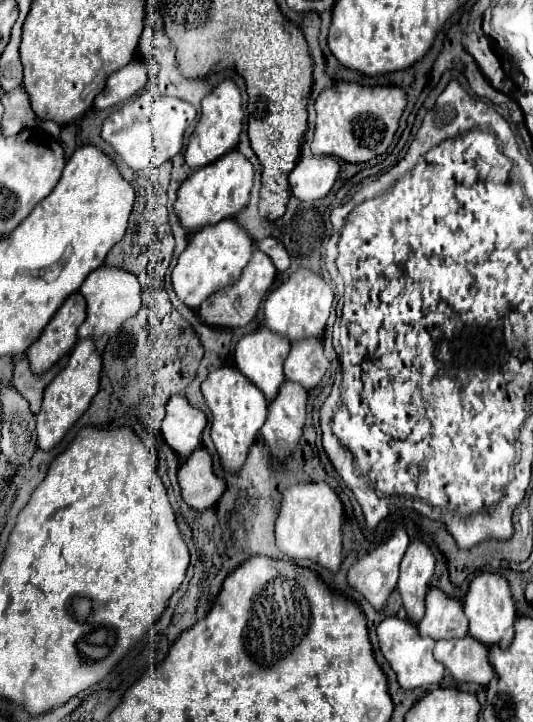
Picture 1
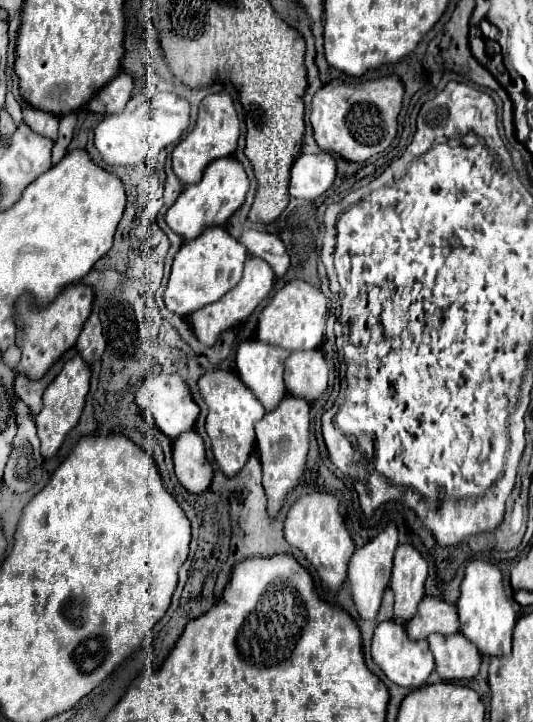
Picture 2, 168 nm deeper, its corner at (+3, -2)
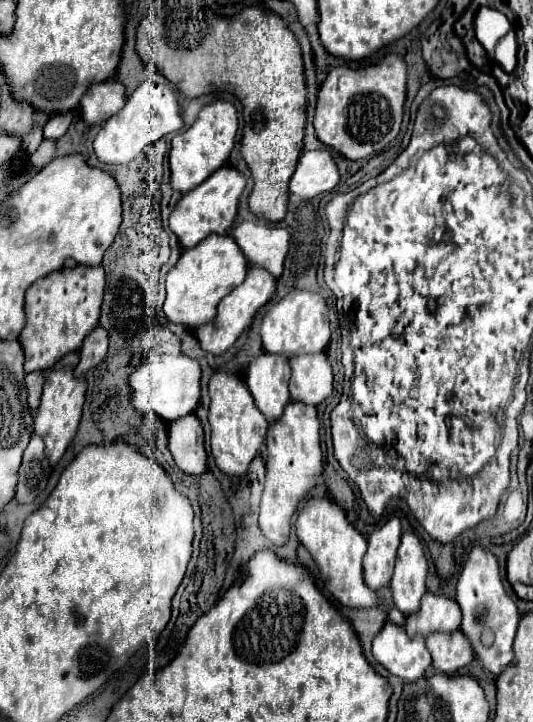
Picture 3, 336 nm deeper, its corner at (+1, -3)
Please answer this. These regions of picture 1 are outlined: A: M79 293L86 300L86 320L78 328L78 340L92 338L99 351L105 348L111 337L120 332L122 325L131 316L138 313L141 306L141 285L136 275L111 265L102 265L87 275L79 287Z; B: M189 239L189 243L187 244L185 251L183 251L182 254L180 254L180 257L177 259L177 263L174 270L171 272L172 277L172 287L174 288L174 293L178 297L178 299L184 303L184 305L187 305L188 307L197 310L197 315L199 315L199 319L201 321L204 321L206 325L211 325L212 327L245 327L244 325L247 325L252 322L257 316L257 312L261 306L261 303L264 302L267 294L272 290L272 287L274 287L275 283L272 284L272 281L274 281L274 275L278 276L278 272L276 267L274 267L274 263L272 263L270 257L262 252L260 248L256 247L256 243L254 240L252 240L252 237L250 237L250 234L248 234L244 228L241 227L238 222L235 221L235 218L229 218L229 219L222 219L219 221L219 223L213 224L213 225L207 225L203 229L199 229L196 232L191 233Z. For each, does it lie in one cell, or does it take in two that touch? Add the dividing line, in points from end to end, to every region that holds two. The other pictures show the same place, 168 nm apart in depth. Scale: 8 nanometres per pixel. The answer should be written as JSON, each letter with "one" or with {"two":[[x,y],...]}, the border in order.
{"A":"one","B":{"two":[[256,247],[238,278],[231,284],[227,284],[210,294],[197,307],[197,310]]}}

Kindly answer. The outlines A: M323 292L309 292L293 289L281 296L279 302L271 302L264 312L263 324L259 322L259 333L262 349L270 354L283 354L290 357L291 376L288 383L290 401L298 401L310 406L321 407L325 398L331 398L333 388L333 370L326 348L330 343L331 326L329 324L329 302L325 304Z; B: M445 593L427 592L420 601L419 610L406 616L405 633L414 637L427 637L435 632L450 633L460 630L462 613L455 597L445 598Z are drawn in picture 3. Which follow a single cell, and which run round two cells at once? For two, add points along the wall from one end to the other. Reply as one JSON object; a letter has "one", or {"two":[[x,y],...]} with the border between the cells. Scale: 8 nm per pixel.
{"A":{"two":[[325,351],[301,353],[290,357]]},"B":"one"}

